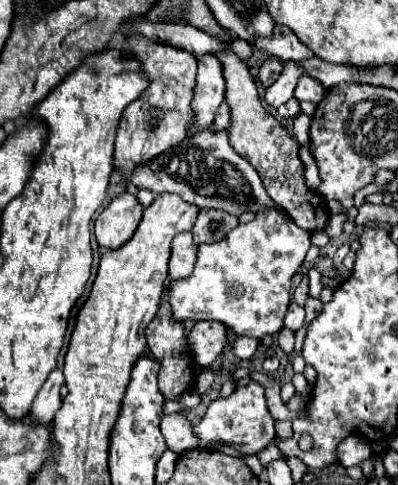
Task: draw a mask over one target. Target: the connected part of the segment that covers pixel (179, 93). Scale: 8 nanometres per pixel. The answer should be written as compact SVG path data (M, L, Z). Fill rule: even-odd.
M139 33L129 35L123 51L133 53L143 63L145 75L151 79L151 85L145 89L145 93L125 109L117 129L113 165L115 171L127 179L135 167L151 163L151 159L183 141L193 117L191 99L197 75L197 59L181 49L173 49L165 43L155 43Z

